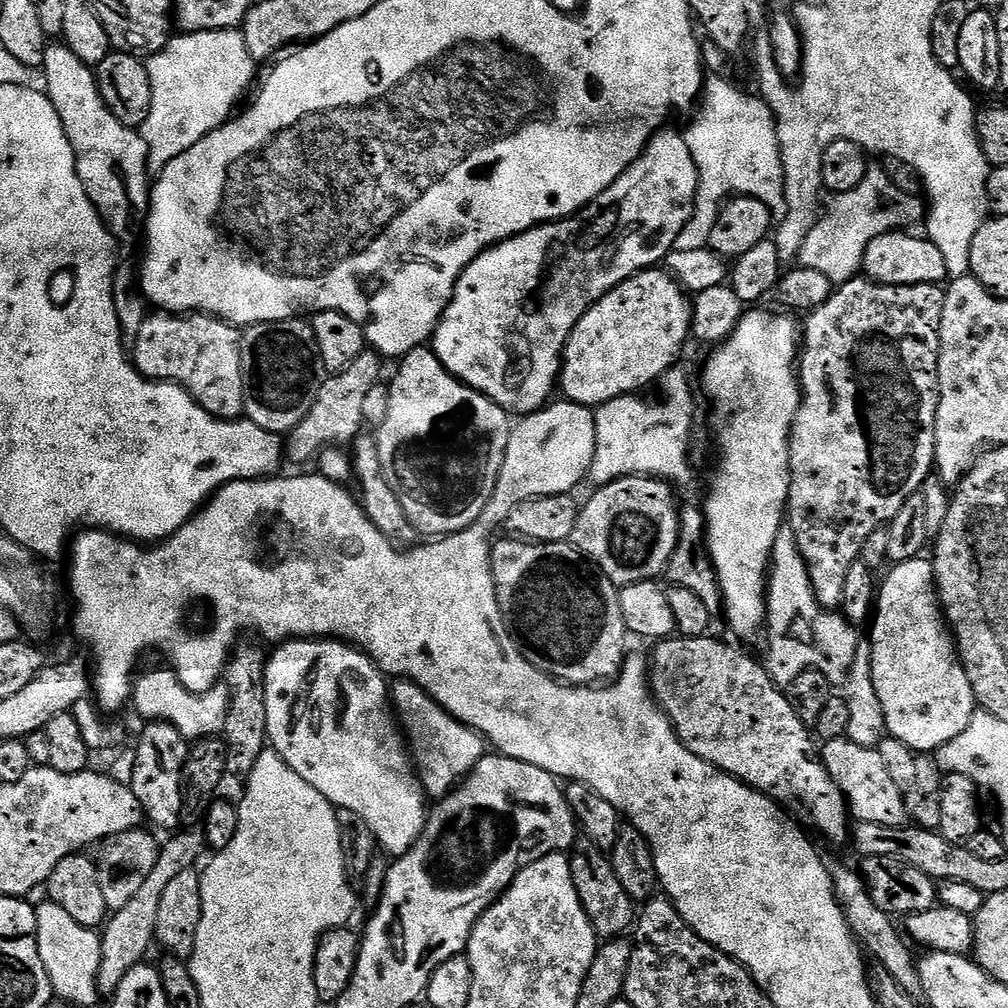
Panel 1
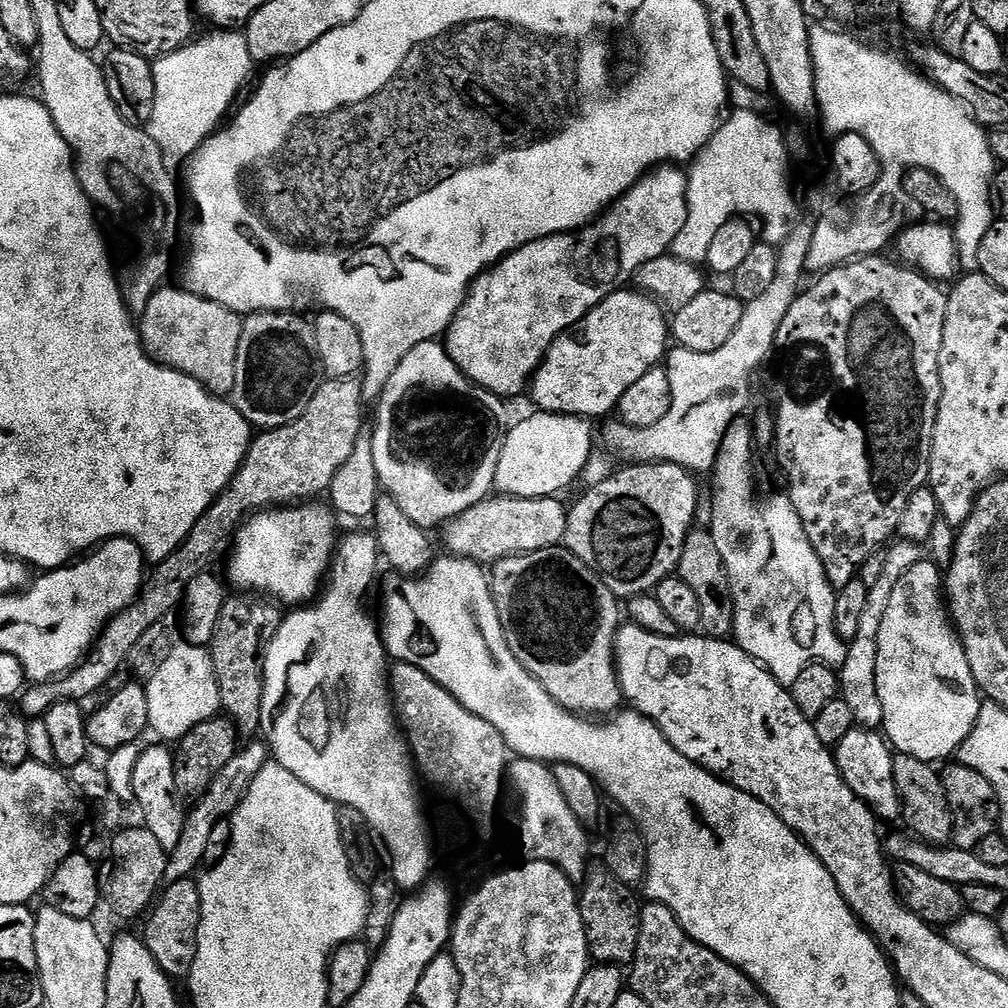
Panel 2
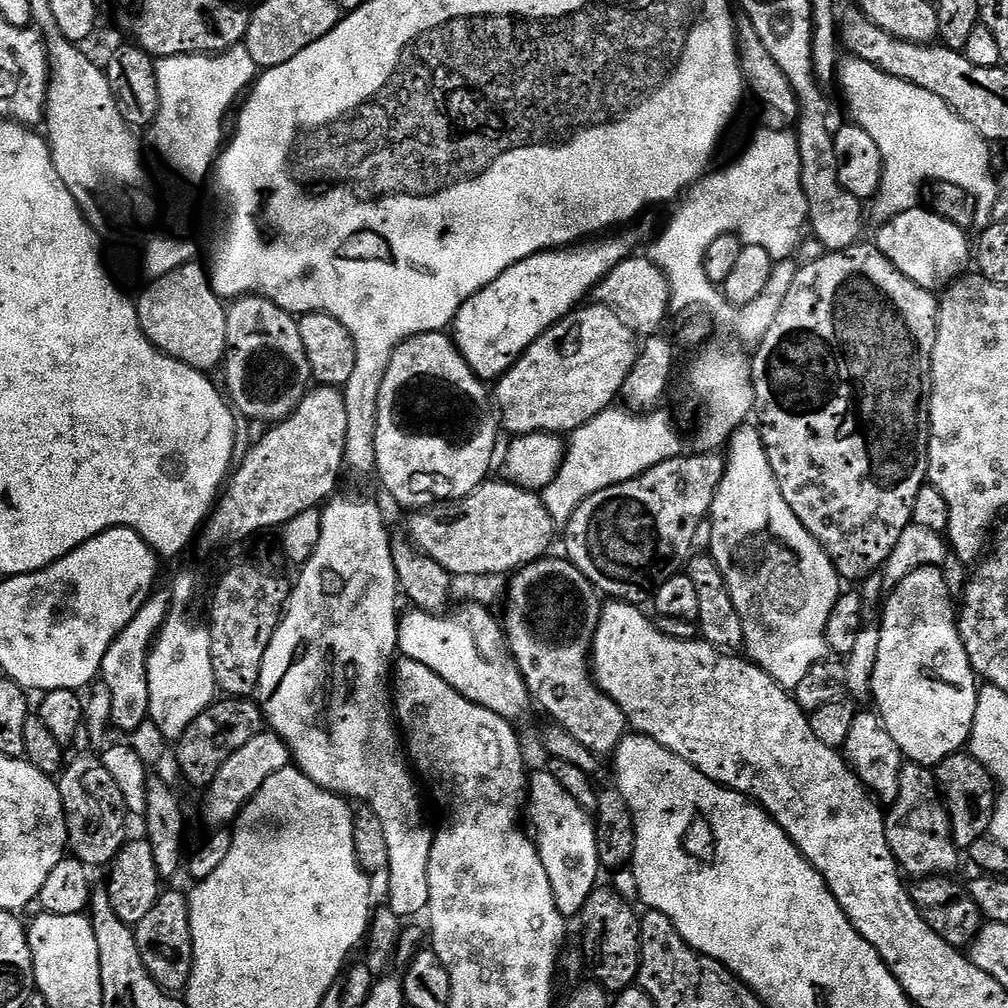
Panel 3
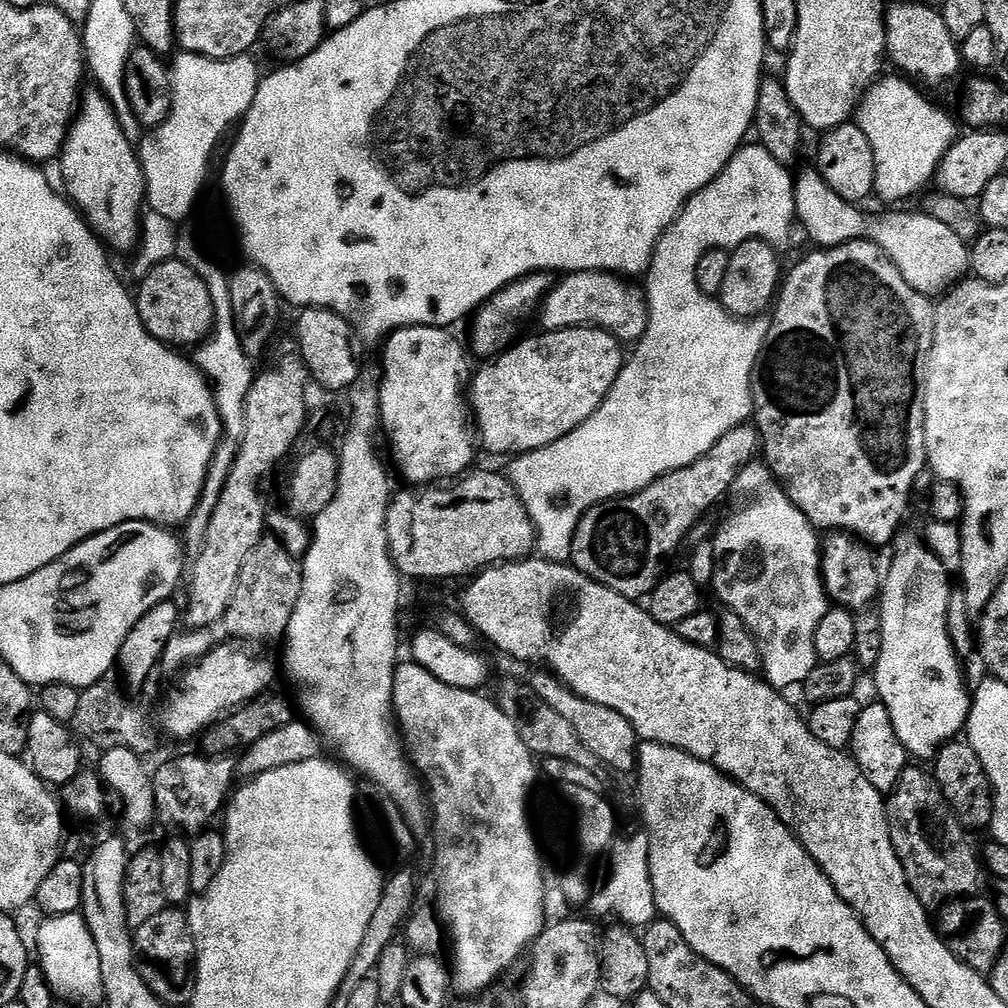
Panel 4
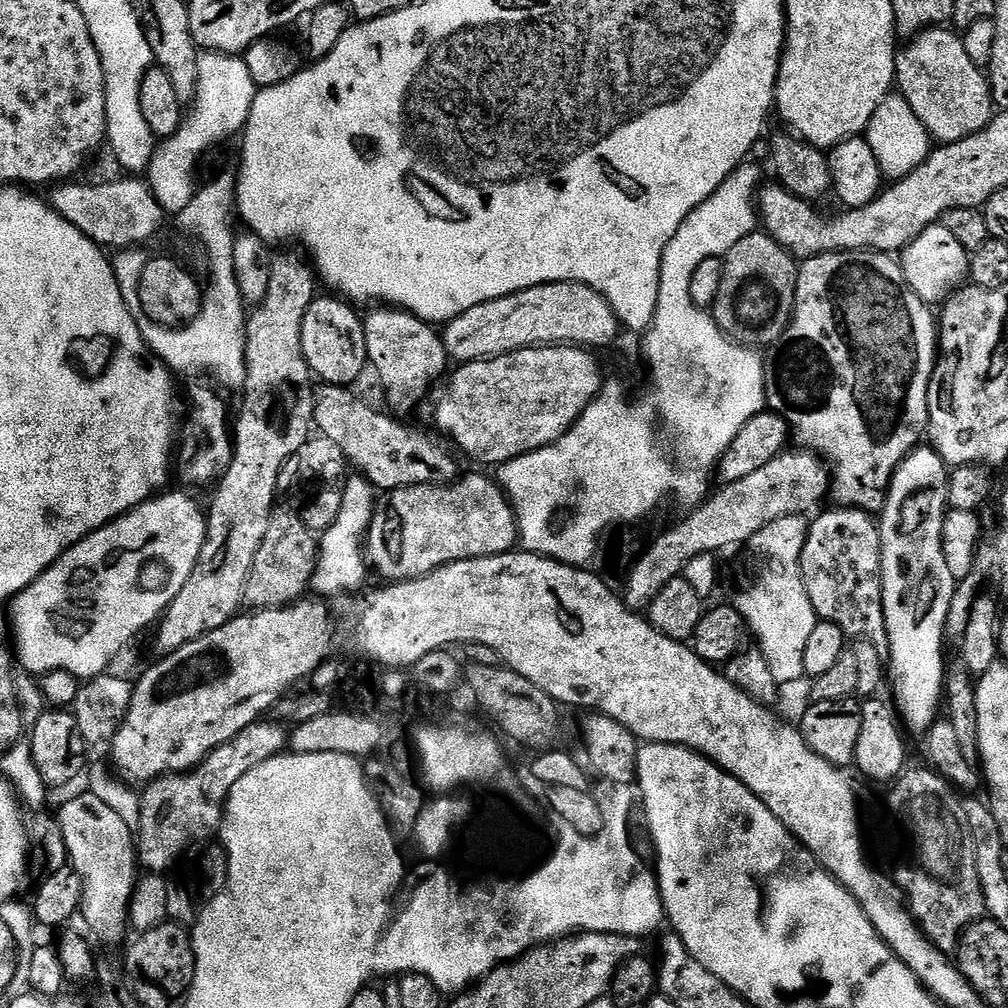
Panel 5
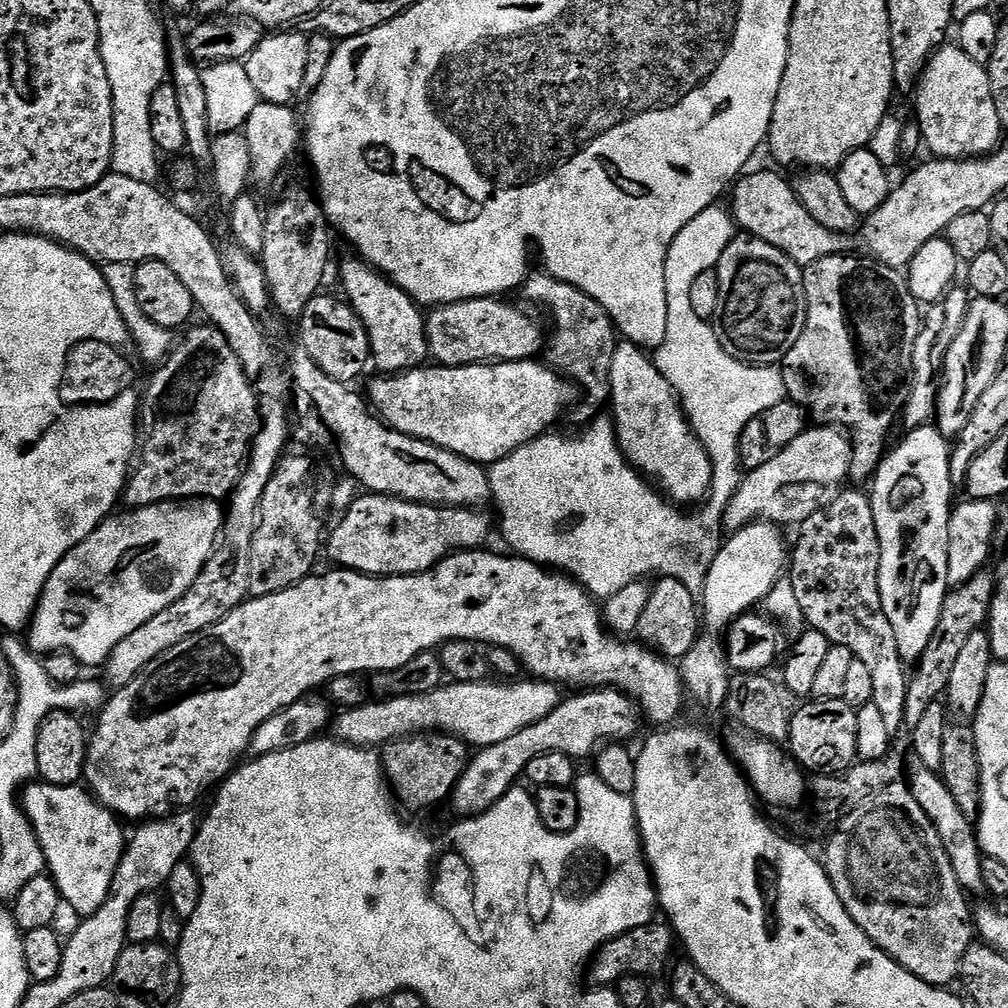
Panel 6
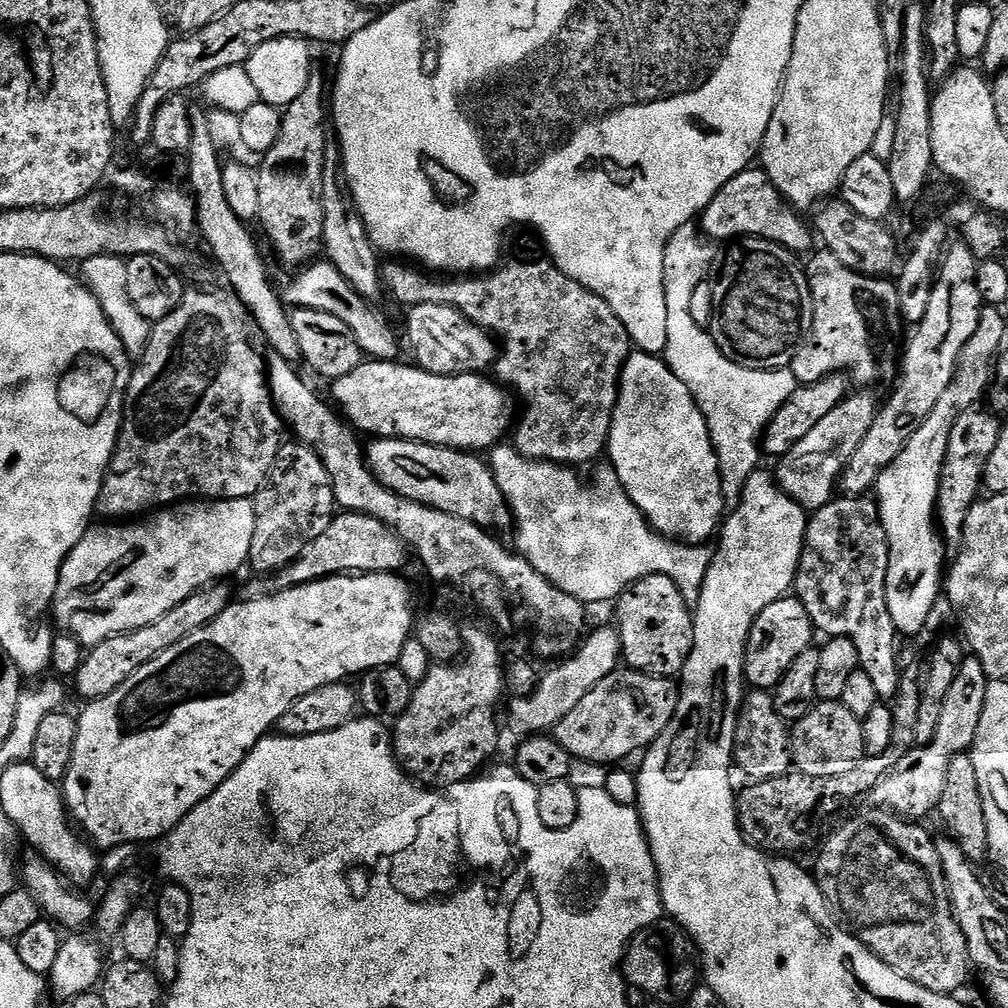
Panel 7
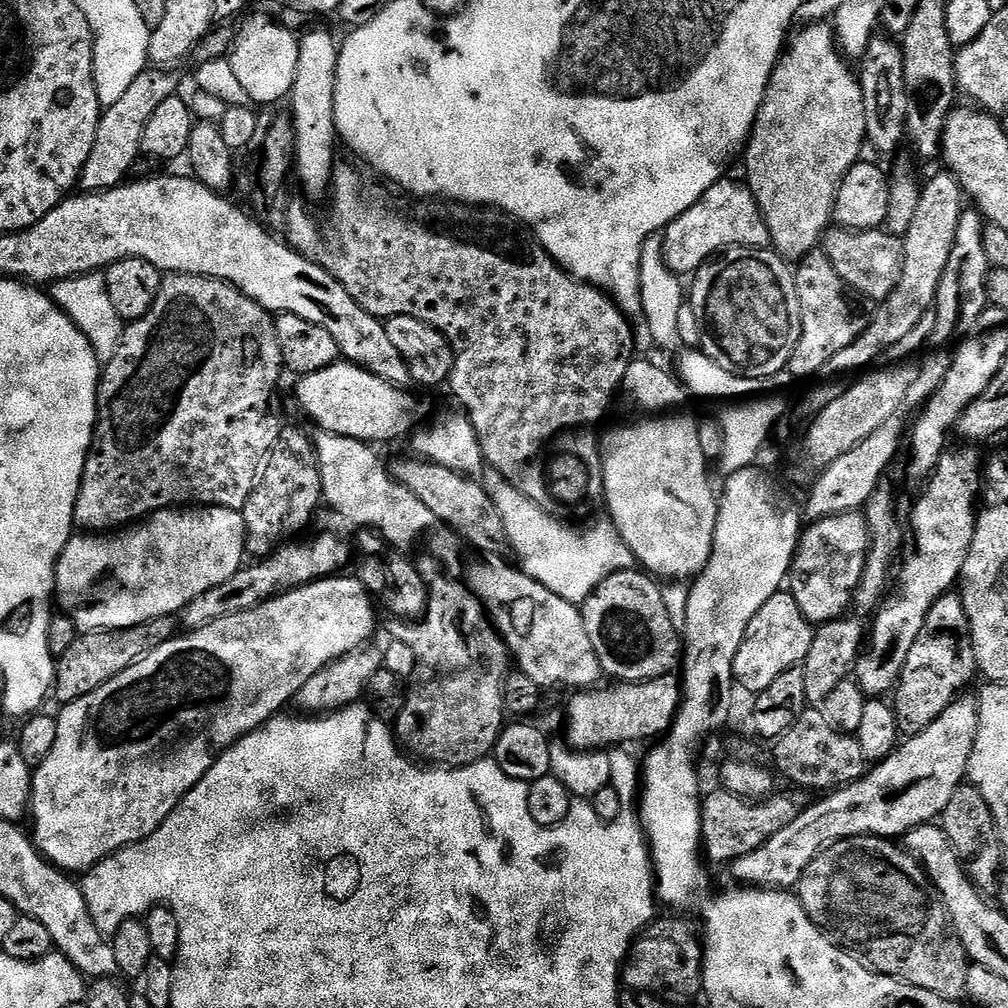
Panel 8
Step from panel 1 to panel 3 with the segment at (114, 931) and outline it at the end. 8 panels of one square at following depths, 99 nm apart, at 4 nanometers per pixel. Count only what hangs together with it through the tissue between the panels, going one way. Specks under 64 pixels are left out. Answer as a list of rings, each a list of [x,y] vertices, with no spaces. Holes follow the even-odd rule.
[[[265,730],[250,738],[246,746],[241,746],[234,750],[234,754],[230,754],[230,759],[222,766],[222,770],[218,770],[218,774],[214,774],[214,782],[210,782],[203,793],[205,822],[211,826],[231,825],[252,801],[254,794],[258,794],[266,778],[274,778],[278,770],[287,768],[292,763],[292,752],[277,732]]]

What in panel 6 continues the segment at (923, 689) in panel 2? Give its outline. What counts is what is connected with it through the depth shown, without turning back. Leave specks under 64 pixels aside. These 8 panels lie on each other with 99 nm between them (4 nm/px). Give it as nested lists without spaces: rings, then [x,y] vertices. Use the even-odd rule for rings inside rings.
[[[935,426],[913,428],[908,437],[885,455],[871,481],[870,499],[874,510],[874,522],[878,526],[880,543],[880,593],[886,618],[894,626],[894,638],[898,638],[898,650],[905,661],[919,661],[928,651],[932,636],[940,622],[944,599],[948,597],[948,531],[954,507],[952,500],[952,454],[949,437],[943,436]]]

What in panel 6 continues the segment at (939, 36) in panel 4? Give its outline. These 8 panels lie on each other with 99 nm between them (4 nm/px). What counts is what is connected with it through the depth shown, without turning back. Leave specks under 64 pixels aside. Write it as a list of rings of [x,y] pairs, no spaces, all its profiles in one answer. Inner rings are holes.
[[[945,43],[929,58],[928,65],[916,86],[914,99],[916,99],[914,120],[919,124],[923,143],[932,151],[929,153],[933,157],[941,160],[970,160],[996,151],[1001,143],[1002,129],[998,118],[998,106],[994,106],[988,69],[985,65],[974,62],[974,58],[967,56],[955,43]]]

